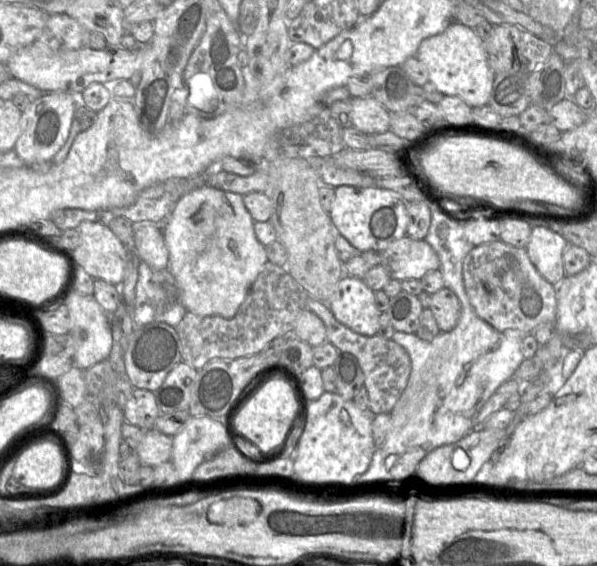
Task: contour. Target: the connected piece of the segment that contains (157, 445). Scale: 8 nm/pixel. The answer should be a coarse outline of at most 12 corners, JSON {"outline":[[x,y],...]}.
{"outline":[[146,430],[136,453],[141,465],[171,460],[173,440]]}

